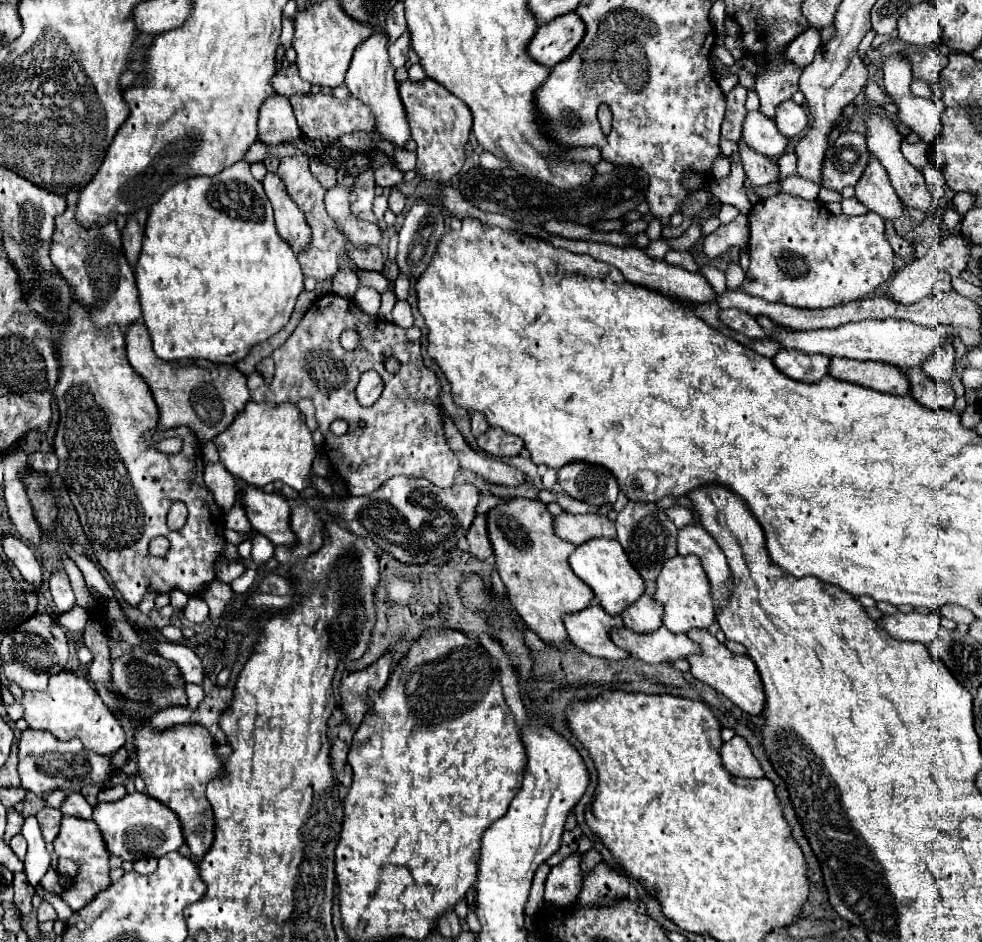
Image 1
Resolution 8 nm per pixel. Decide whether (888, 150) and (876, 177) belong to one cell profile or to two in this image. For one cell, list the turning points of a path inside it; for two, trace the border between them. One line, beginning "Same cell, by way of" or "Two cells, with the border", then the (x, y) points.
Two cells, with the border (869, 153), (872, 153), (884, 166), (898, 198), (902, 201), (903, 207)

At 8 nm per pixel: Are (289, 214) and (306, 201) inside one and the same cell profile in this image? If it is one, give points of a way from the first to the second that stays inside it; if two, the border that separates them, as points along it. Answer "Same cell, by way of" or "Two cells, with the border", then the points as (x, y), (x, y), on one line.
Two cells, with the border (284, 184), (290, 198), (296, 203), (300, 212), (304, 213), (304, 218), (311, 228), (311, 233)

